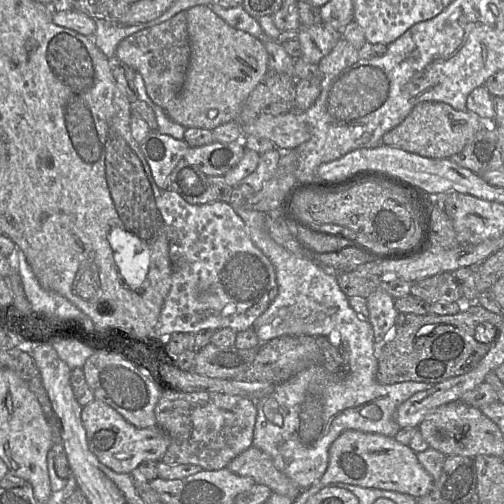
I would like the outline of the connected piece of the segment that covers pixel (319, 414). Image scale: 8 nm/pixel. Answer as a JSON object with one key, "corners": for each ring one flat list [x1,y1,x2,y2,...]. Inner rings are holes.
{"corners":[[235,196,229,202,244,221,250,238,275,268,278,294,270,306,254,322,252,329,261,343,283,336,325,336,336,346,344,360,345,372,332,374,321,365,311,365,290,378,275,385,270,395,256,403,257,417,253,433,253,446,268,454,275,467,290,478,301,490,308,489,325,473,329,462,331,444,347,430,376,433,394,438,401,429,395,420,397,408,417,392,427,390,433,384,425,382,401,382,383,385,376,381,378,369,377,343,368,319,361,318,350,306,349,298,341,290,336,273,326,270,314,259,296,255,273,240,266,229,266,213,247,207,244,197]]}

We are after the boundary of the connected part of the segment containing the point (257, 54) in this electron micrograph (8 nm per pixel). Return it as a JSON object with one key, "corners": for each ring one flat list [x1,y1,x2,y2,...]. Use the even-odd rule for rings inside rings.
{"corners":[[196,5,187,10,190,61,181,92,168,104,167,116,187,128,213,130,221,124,236,121,241,108,261,79,269,71,265,45,253,35,236,29,218,16,209,5]]}

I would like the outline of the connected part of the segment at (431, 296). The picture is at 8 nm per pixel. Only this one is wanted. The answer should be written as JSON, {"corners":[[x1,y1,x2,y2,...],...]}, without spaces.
{"corners":[[443,272,411,283,411,294,431,304,457,302,461,291,452,272]]}

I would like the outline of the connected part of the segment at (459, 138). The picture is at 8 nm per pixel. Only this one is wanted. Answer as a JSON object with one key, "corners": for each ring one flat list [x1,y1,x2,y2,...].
{"corners":[[425,101,418,103,408,116,382,137,383,145,400,148,429,158,450,158,460,152,483,127,482,120,469,110,455,110,443,102]]}

